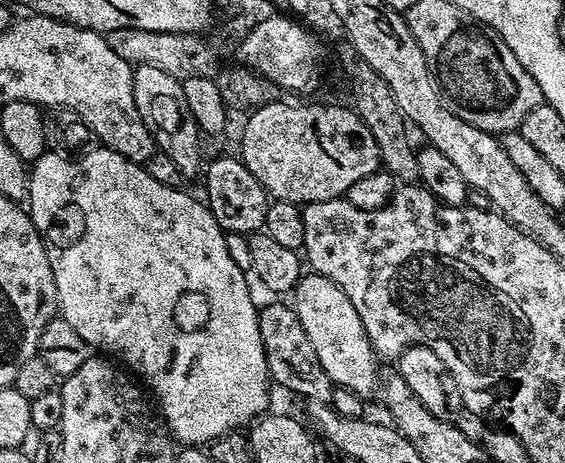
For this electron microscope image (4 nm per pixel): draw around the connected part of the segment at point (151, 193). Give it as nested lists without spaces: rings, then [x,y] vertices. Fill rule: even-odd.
[[[105,146],[97,147],[74,155],[47,150],[40,159],[33,161],[28,172],[28,211],[36,230],[46,244],[46,253],[58,291],[57,311],[91,349],[117,358],[135,377],[143,376],[146,379],[145,387],[154,388],[153,399],[160,405],[160,415],[166,421],[170,435],[179,445],[209,446],[221,436],[245,429],[269,409],[266,407],[270,404],[272,377],[264,342],[260,336],[259,305],[254,305],[254,300],[250,297],[247,273],[232,260],[228,252],[227,233],[201,199],[193,200],[182,188],[164,186],[156,182],[156,178],[152,178],[152,174],[148,174],[143,165],[134,164],[119,152],[113,152]]]

